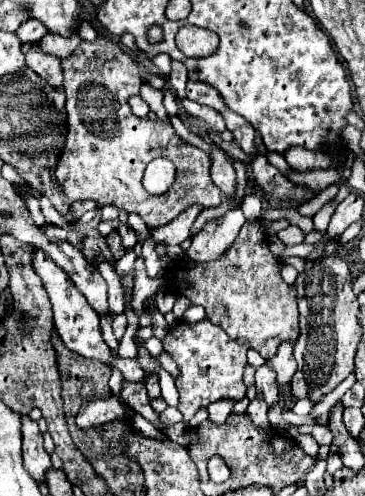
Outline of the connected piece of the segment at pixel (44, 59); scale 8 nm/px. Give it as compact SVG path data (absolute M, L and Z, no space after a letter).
M32 44L32 50L26 54L26 66L34 70L40 78L44 78L50 86L62 86L62 66L58 58L50 58L50 54L40 54L38 44Z

